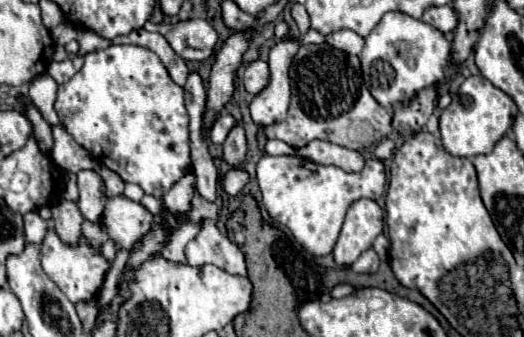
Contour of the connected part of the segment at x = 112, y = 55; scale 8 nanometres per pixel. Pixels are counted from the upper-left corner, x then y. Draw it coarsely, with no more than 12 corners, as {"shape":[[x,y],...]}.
{"shape":[[137,45],[85,55],[55,111],[163,197],[191,165],[183,87]]}

